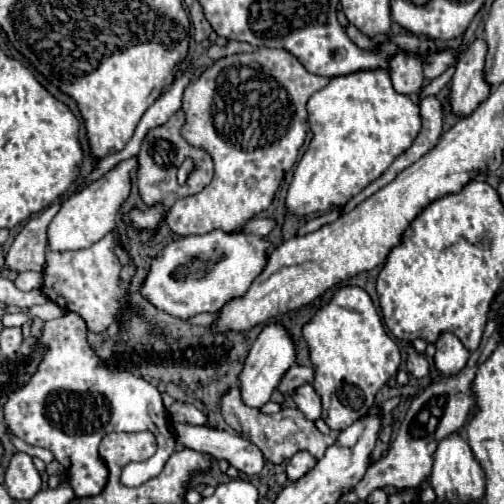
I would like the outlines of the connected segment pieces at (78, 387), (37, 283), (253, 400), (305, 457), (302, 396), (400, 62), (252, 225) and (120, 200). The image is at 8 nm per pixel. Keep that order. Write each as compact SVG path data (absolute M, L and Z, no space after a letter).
M65 312L55 320L43 322L35 346L43 352L37 372L27 384L15 388L3 406L9 430L31 446L49 448L65 468L75 496L79 498L97 496L107 484L109 470L97 452L99 442L107 432L149 430L157 440L155 456L125 466L120 478L124 486L137 487L159 476L169 454L175 452L171 422L167 420L159 390L141 376L109 368L91 348L87 324L79 314Z
M21 272L17 278L15 278L15 286L19 290L35 290L35 288L41 288L41 272Z
M273 322L273 324L267 324L261 334L257 336L247 360L245 360L245 366L243 366L243 372L239 376L241 380L241 396L243 396L243 402L247 406L253 406L253 408L261 408L263 404L269 402L273 390L277 388L277 384L281 382L281 378L285 376L285 372L295 364L295 358L297 358L297 350L295 350L295 340L293 336L289 334L289 330L279 324L279 322Z
M297 452L297 454L287 462L287 468L285 468L287 478L289 478L291 482L295 482L295 480L299 480L301 476L305 476L315 464L317 464L317 460L315 460L309 452Z
M301 386L297 390L293 390L293 400L297 404L297 408L309 418L315 420L321 416L321 398L319 394L313 390L313 386Z
M399 50L397 54L393 54L387 62L387 72L391 76L393 88L399 94L413 94L419 92L423 88L423 68L421 68L421 60Z
M255 218L255 220L249 220L241 230L237 232L253 232L253 234L259 234L259 236L265 236L269 234L273 228L277 226L277 220L275 218Z
M127 158L119 162L113 170L109 170L103 178L95 180L87 188L83 188L79 194L71 196L69 200L63 200L61 210L51 220L47 236L49 246L53 250L81 250L89 248L97 240L101 240L107 232L111 232L117 226L117 216L121 212L121 206L127 202L131 186L133 186L133 174L137 172L137 158Z

